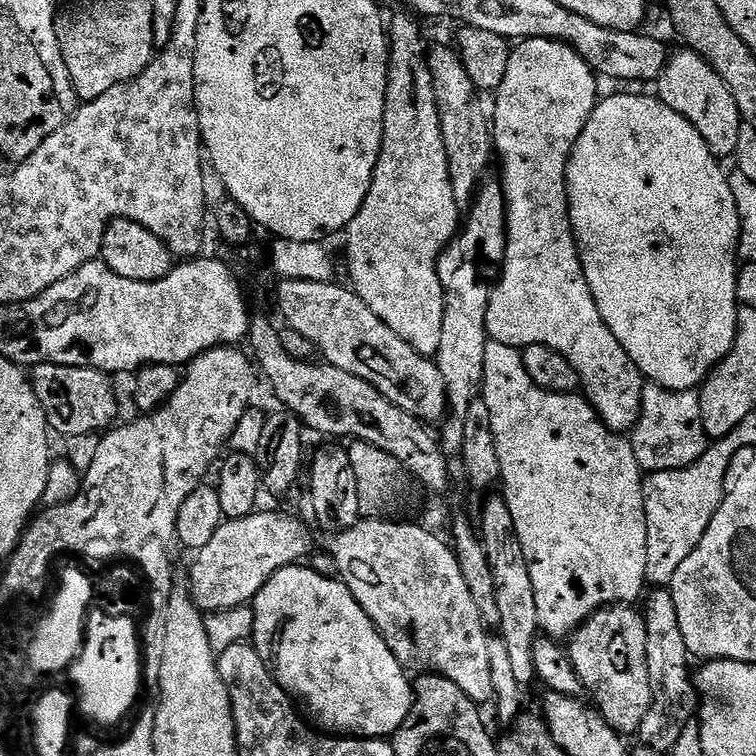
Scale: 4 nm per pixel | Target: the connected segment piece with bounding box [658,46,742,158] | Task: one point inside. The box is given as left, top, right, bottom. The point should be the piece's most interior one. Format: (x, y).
(689, 85)

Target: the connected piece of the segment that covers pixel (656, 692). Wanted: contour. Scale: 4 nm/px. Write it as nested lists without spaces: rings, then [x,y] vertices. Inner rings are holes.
[[[649,591],[643,604],[642,615],[646,622],[646,670],[650,674],[652,705],[642,722],[638,739],[643,747],[668,754],[697,715],[698,693],[693,669],[688,669],[688,647],[686,638],[682,638],[682,626],[678,626],[678,610],[674,607],[671,591]]]

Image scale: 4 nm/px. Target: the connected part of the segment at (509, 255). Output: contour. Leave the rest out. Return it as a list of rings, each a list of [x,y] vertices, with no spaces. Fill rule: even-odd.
[[[522,40],[512,48],[506,78],[502,78],[502,86],[494,93],[496,116],[494,112],[490,120],[498,164],[500,160],[504,167],[502,187],[504,203],[508,205],[508,245],[500,280],[492,290],[486,326],[491,339],[511,348],[523,350],[537,344],[558,350],[558,354],[578,370],[583,395],[599,414],[600,421],[612,432],[628,434],[640,420],[646,381],[626,354],[622,342],[618,342],[610,326],[602,322],[602,314],[598,314],[576,249],[572,220],[568,216],[568,159],[572,157],[572,148],[584,123],[598,103],[596,80],[598,76],[594,69],[570,45],[560,40]]]

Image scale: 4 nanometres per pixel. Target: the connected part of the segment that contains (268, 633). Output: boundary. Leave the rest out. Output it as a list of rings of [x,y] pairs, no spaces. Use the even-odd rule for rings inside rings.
[[[311,566],[283,568],[268,579],[266,586],[262,586],[262,590],[256,595],[251,607],[254,610],[254,630],[252,631],[251,643],[258,650],[262,662],[266,662],[266,666],[272,671],[272,677],[284,687],[289,696],[297,701],[305,700],[320,715],[320,720],[325,724],[325,726],[323,725],[325,729],[336,734],[343,734],[348,738],[388,738],[403,726],[409,710],[412,709],[413,681],[410,679],[409,673],[398,662],[398,658],[394,658],[390,646],[386,646],[382,634],[374,626],[374,622],[368,617],[366,610],[362,610],[362,606],[358,606],[354,594],[348,589],[348,585],[343,580],[324,577]]]

